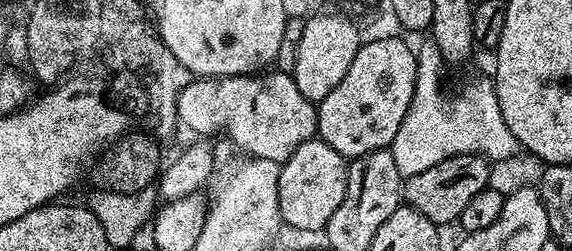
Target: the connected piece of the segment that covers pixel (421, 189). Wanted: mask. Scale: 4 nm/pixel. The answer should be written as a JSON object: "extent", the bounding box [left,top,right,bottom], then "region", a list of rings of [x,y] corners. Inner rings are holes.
{"extent":[404,156,490,226],"region":[[[453,156],[444,162],[436,162],[436,166],[424,170],[424,174],[405,177],[404,200],[409,207],[415,208],[424,218],[428,218],[433,224],[445,226],[454,224],[459,214],[484,190],[490,183],[490,168],[484,156]]]}

